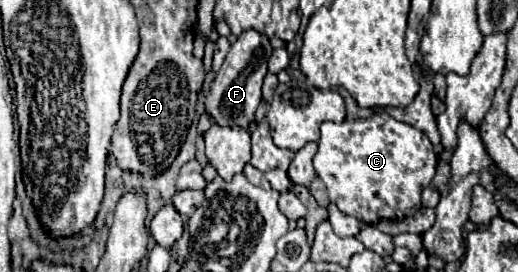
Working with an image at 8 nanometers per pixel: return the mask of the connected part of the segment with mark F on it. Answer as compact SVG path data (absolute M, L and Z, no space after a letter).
M248 29L240 33L236 43L232 43L220 71L216 73L210 91L206 95L206 111L210 113L212 121L218 125L240 125L248 127L254 121L254 111L262 101L262 79L268 73L266 65L272 53L270 39L256 29Z

